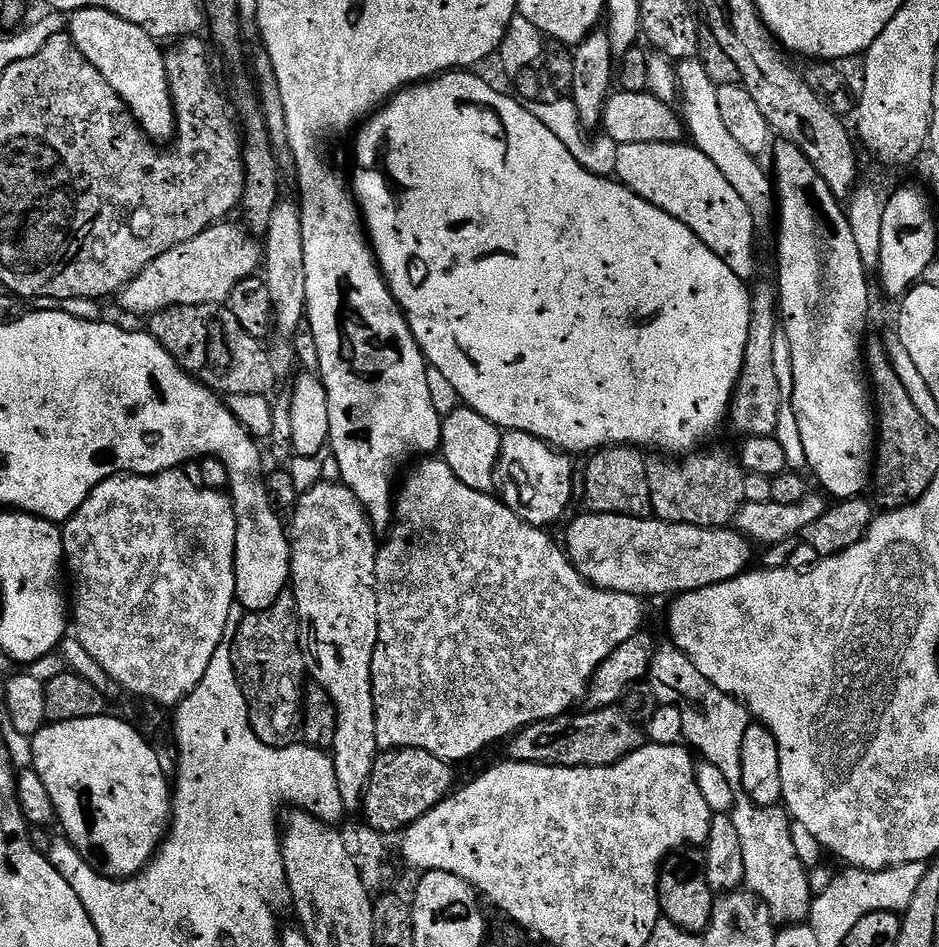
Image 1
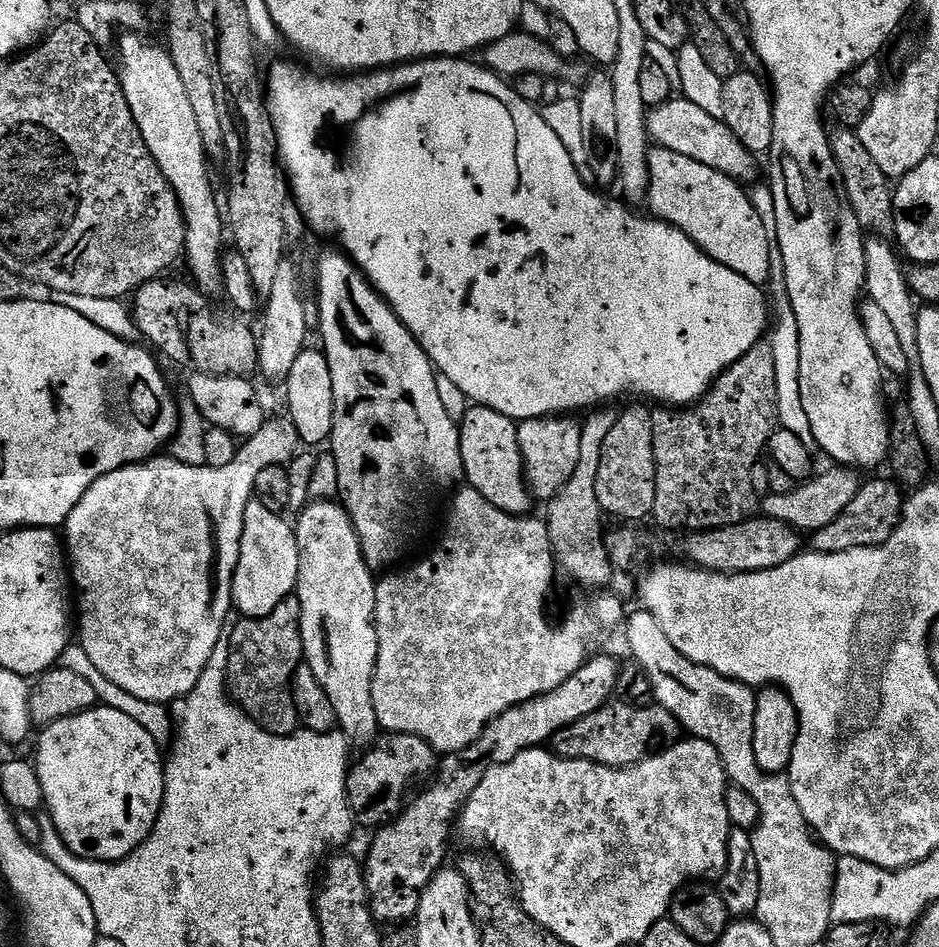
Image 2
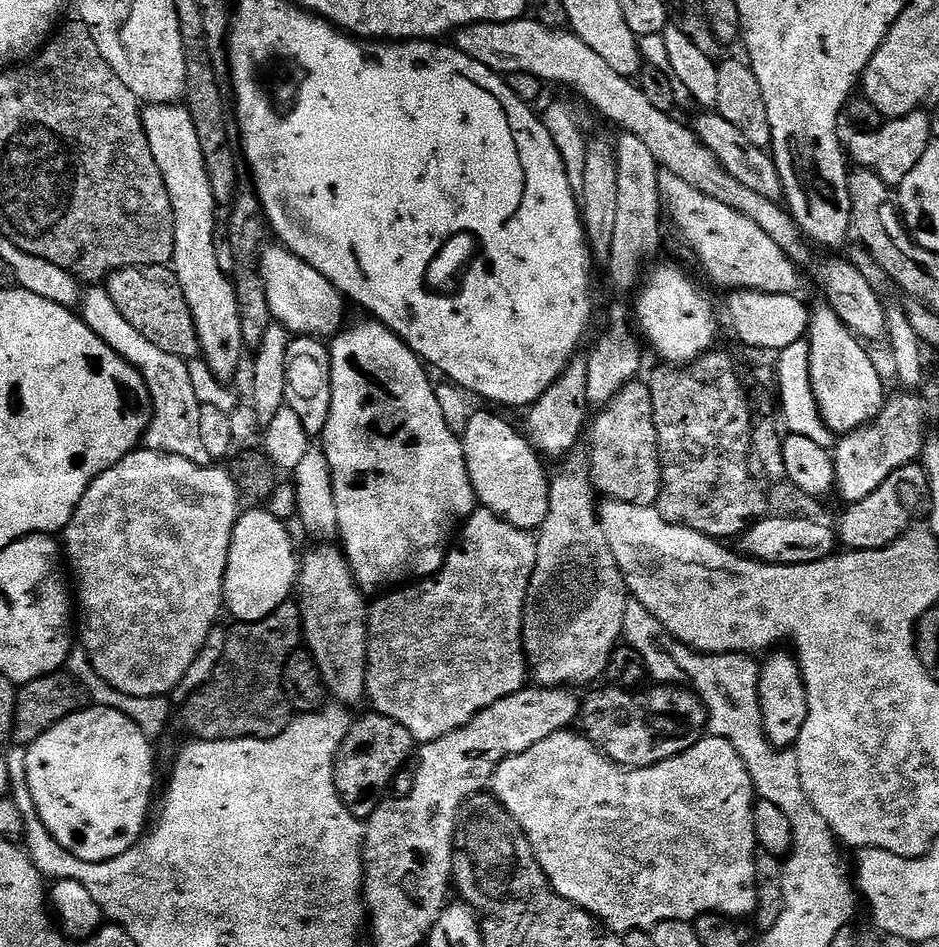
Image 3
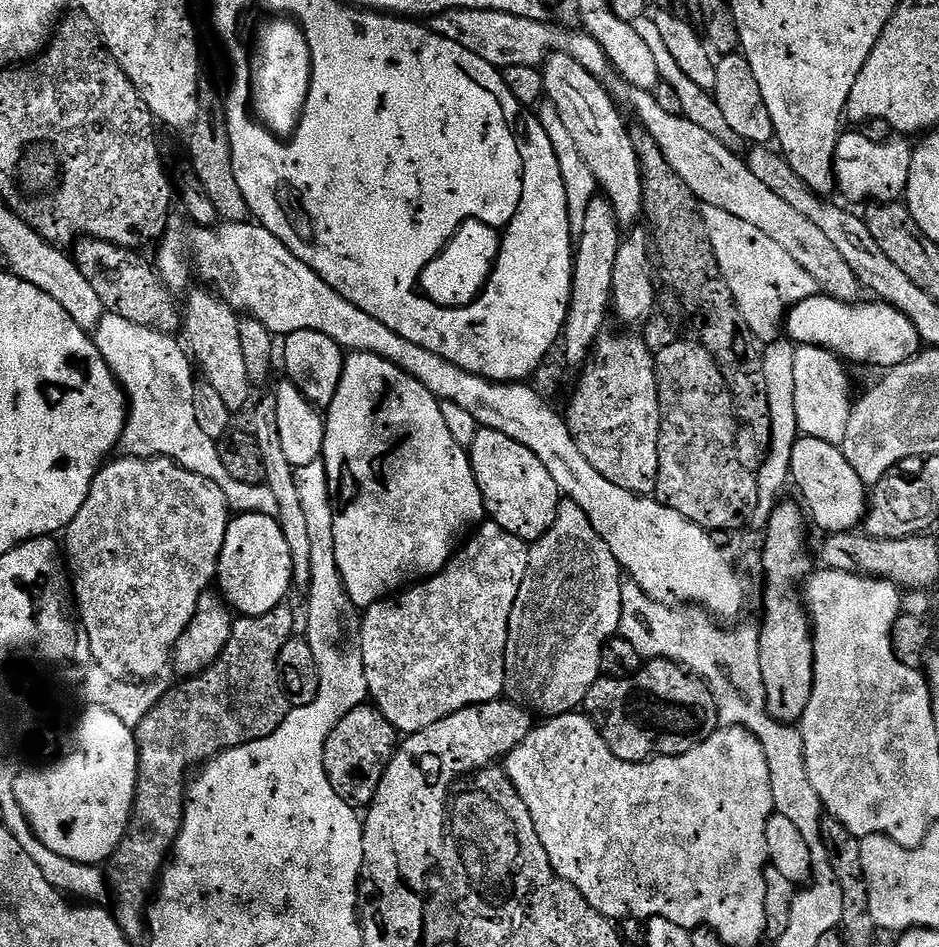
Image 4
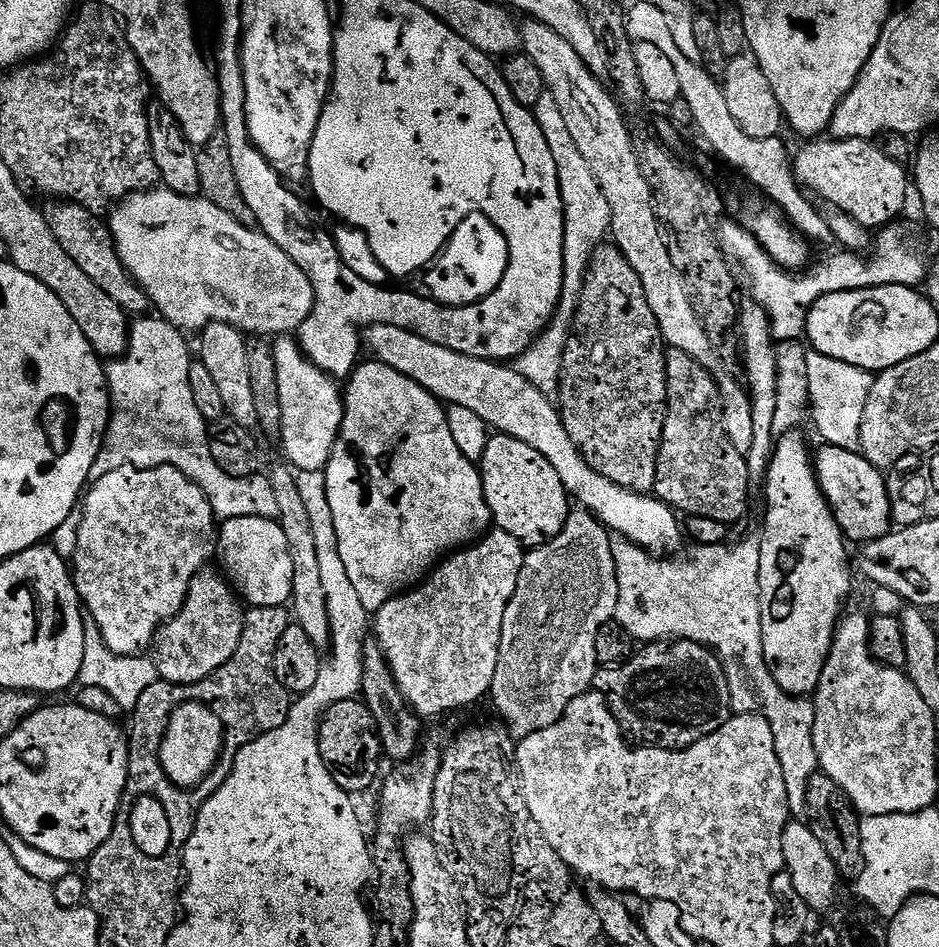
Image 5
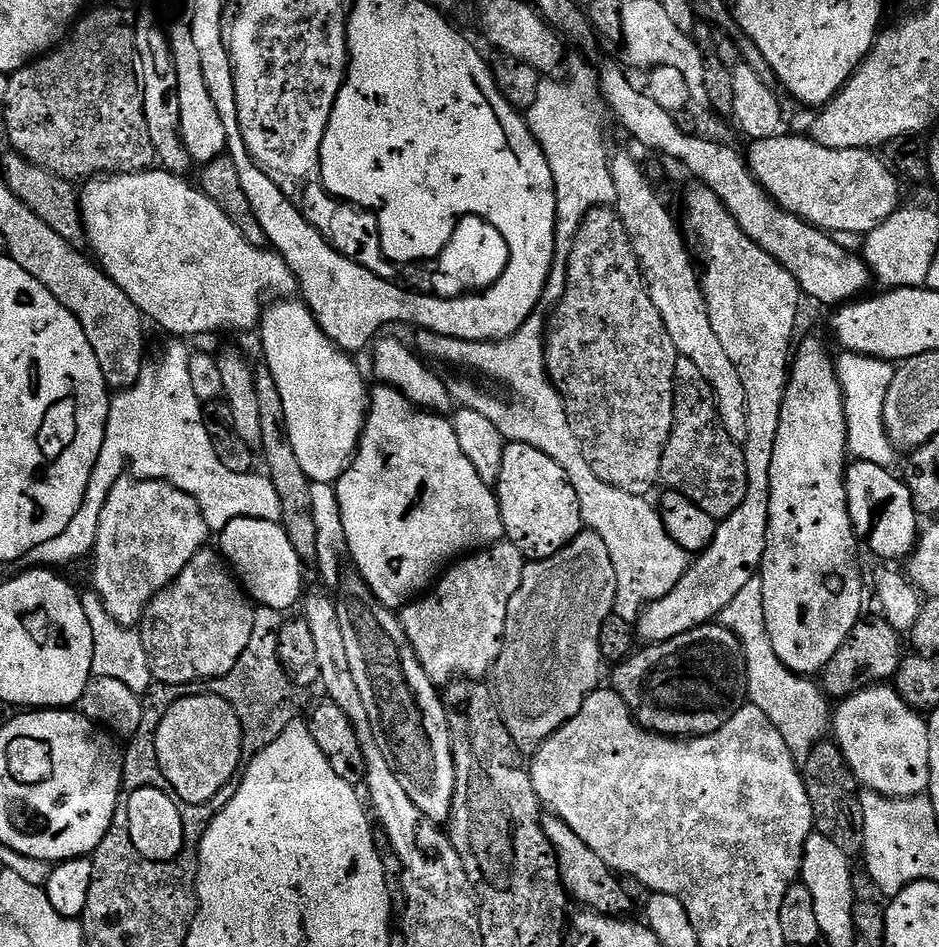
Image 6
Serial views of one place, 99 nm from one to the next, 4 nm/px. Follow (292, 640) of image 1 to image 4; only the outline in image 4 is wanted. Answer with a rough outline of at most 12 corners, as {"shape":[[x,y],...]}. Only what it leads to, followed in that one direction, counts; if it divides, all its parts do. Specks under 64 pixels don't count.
{"shape":[[281,606],[135,725],[136,802],[186,802],[184,771],[284,726]]}

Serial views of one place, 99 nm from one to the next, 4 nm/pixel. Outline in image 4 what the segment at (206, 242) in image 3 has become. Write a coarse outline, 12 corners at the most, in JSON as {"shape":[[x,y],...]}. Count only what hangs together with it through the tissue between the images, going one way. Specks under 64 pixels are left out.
{"shape":[[215,292],[186,304],[190,356],[229,410],[254,391],[240,316]]}

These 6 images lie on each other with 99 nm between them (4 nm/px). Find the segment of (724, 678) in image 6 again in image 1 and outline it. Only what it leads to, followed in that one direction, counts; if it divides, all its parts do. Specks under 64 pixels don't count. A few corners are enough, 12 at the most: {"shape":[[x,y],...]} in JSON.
{"shape":[[619,707],[540,720],[507,759],[605,768],[644,747]]}

